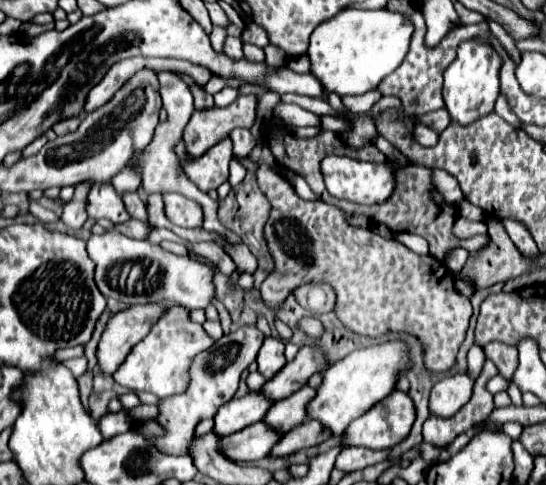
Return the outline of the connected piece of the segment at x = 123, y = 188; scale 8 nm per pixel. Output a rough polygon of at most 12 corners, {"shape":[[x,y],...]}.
{"shape":[[136,156],[112,178],[118,196],[136,192],[140,178],[134,172]]}

